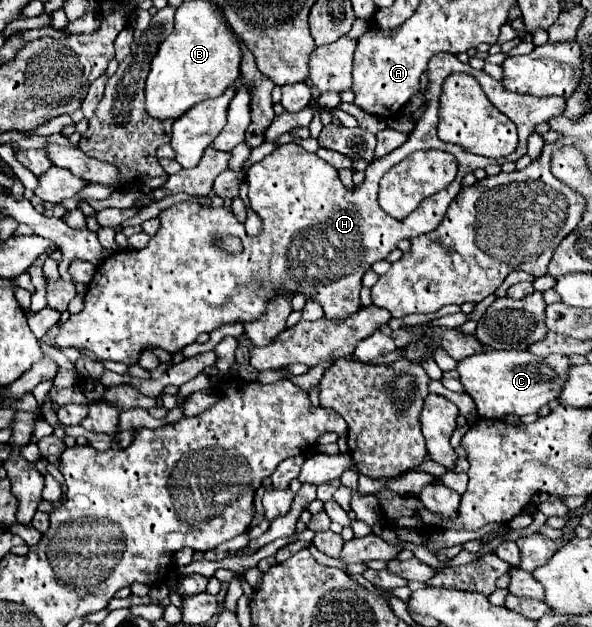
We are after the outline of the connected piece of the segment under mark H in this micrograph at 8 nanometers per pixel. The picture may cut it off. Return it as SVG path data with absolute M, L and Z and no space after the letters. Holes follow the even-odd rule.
M438 54L436 58L430 60L428 64L428 76L430 84L424 90L426 94L426 110L422 118L416 122L414 132L410 132L408 140L396 148L396 152L390 152L384 158L378 158L376 162L368 164L366 168L366 180L362 186L358 186L354 192L346 190L338 178L336 168L320 160L316 154L306 152L298 144L290 142L284 146L278 146L270 156L264 160L256 162L248 172L246 172L246 182L250 186L248 198L250 198L250 210L254 210L260 220L262 220L262 232L256 236L248 236L246 228L242 222L238 222L232 211L227 211L224 206L212 208L212 206L202 206L194 202L180 202L174 204L166 210L160 212L160 230L156 236L150 238L148 246L142 250L122 250L108 260L104 260L92 282L88 284L88 292L84 296L84 310L78 314L72 314L62 326L56 336L58 346L72 346L78 350L88 350L92 352L98 360L114 360L114 362L124 362L128 366L138 364L142 358L142 352L152 350L152 348L162 348L170 354L180 352L184 346L192 344L198 334L202 332L212 332L220 324L230 324L240 320L242 324L252 322L264 314L264 308L268 300L280 292L280 290L290 290L294 294L302 292L310 300L316 300L324 308L324 316L338 320L344 316L350 316L352 312L360 310L360 298L358 292L362 288L360 280L364 272L378 260L384 260L394 248L396 242L402 238L414 238L426 232L432 232L440 220L444 218L450 202L456 198L456 194L462 188L462 178L466 172L474 172L476 168L486 168L488 164L504 164L506 160L516 162L522 154L526 154L526 138L534 132L534 128L540 122L548 122L552 116L558 116L564 112L564 98L560 96L548 96L548 98L536 98L528 94L518 94L510 92L504 86L500 86L498 80L490 78L484 70L474 70L470 64L462 64L454 54ZM456 72L466 72L478 80L482 86L484 94L488 100L504 114L508 116L516 128L518 128L518 148L506 156L506 158L484 158L484 156L472 156L470 152L464 152L462 148L444 144L438 134L438 108L440 108L440 88L444 86L446 78ZM416 150L442 150L452 154L458 160L458 174L452 184L448 184L444 190L436 192L434 196L426 198L424 204L416 208L404 222L398 222L396 218L388 216L382 212L378 204L378 182L388 172L394 164L398 164L402 158ZM220 234L232 234L240 236L244 244L244 252L240 254L224 254L220 248L216 248L210 238L220 236Z

